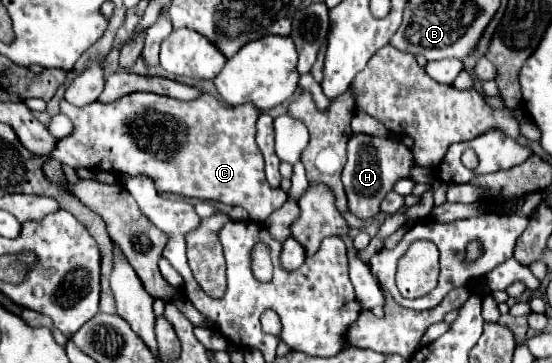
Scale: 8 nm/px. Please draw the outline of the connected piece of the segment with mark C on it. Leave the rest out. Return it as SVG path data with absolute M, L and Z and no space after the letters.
M130 93L128 97L122 97L114 103L90 103L90 105L84 105L84 107L76 107L68 101L60 101L60 111L72 121L74 129L70 135L62 137L56 141L56 147L52 151L52 159L60 161L60 163L66 163L74 169L102 169L102 171L114 171L114 173L124 173L124 175L148 175L154 179L154 185L156 185L156 191L158 193L176 193L176 195L182 195L182 197L196 197L196 199L212 199L212 201L220 201L224 205L231 207L238 206L244 208L249 215L249 219L256 222L264 222L272 212L278 207L282 207L288 199L288 195L282 191L282 189L272 189L266 181L266 175L264 175L264 159L260 157L260 149L254 141L254 125L256 125L256 119L258 119L258 111L254 105L238 105L238 107L224 107L218 99L214 99L212 95L204 93L200 95L198 99L192 99L192 101L180 101L180 99L174 99L174 97L162 97L162 95L152 95L152 93Z

